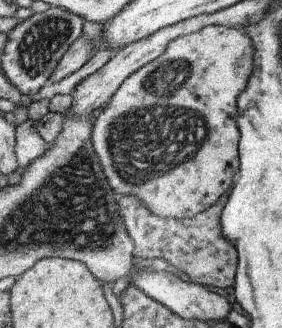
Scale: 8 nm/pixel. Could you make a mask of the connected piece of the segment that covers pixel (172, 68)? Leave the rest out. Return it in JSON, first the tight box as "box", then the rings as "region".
{"box":[91,25,253,219],"region":[[[208,25],[171,40],[162,55],[133,72],[92,127],[91,141],[114,192],[134,195],[153,215],[189,219],[228,195],[239,169],[237,98],[253,69],[253,46],[237,27]]]}

